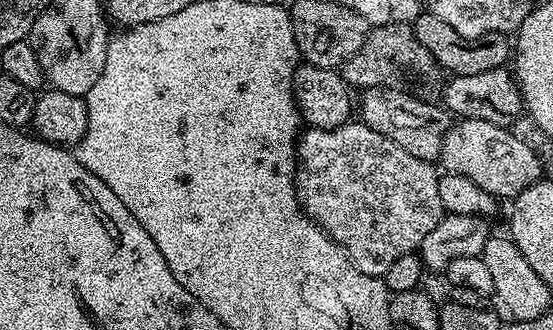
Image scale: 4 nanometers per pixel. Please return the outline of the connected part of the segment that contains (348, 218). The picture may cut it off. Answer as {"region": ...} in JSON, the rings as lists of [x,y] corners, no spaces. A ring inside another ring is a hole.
{"region":[[[351,120],[336,127],[335,130],[303,129],[296,143],[296,185],[298,187],[298,201],[302,209],[333,242],[342,246],[343,250],[358,263],[360,272],[365,274],[385,276],[388,268],[392,268],[392,264],[396,264],[396,260],[400,260],[402,254],[413,254],[421,247],[424,236],[428,236],[428,232],[432,232],[432,228],[436,228],[436,224],[444,216],[437,188],[440,174],[437,169],[435,169],[436,171],[434,169],[435,167],[431,163],[412,156],[412,152],[404,152],[404,148],[400,148],[400,144],[380,136],[380,132],[368,128],[361,120]]]}

